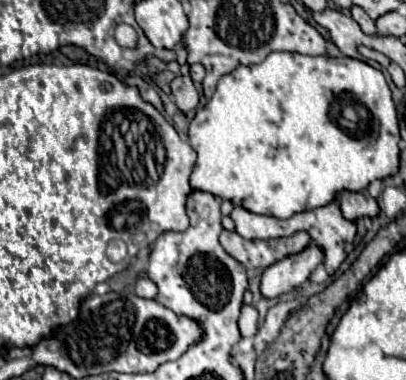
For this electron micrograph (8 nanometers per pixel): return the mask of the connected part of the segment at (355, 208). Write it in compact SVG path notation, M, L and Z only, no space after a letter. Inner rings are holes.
M342 192L340 194L340 208L346 220L356 222L358 218L376 218L380 214L378 202L368 192Z

